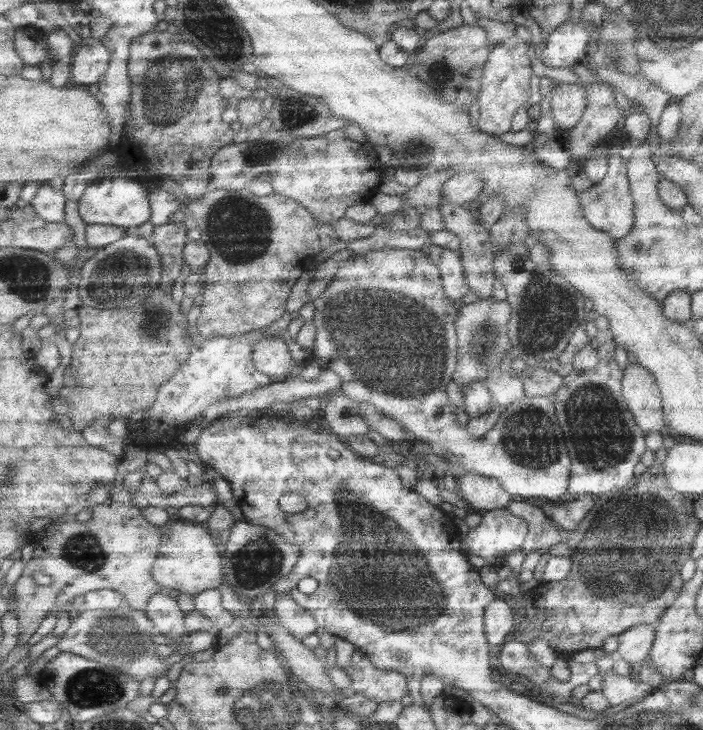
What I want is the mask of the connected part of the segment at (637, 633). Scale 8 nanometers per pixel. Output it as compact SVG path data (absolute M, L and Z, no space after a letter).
M633 626L629 632L623 632L617 636L617 652L615 658L629 664L633 670L637 670L645 660L649 660L649 650L655 638L655 628L651 626Z

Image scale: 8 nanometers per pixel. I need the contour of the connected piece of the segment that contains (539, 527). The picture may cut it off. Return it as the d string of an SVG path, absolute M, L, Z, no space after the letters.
M513 498L513 502L507 506L515 516L527 520L529 526L529 536L527 536L527 544L523 546L525 554L547 554L551 546L565 542L561 530L557 530L551 522L547 512L541 508L541 504L537 502L529 502L529 500L519 500Z

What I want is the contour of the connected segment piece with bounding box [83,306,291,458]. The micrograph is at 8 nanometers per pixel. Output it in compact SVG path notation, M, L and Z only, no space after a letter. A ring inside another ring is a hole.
M193 306L189 316L189 330L191 330L191 354L189 360L185 364L181 364L179 372L161 386L161 392L157 396L157 402L153 404L153 408L147 410L147 418L133 424L131 430L127 430L127 434L123 436L123 440L113 438L113 434L109 434L101 422L95 422L91 428L87 428L83 432L85 440L89 446L93 448L103 448L111 454L115 454L117 458L123 456L125 452L125 438L131 438L131 444L135 446L143 446L149 452L157 450L159 444L163 444L165 448L177 448L181 446L181 438L179 434L183 434L183 430L191 424L197 424L203 418L203 412L223 400L241 396L245 392L253 394L259 388L271 386L275 380L271 376L267 376L265 372L259 372L253 360L253 352L259 340L269 338L271 334L277 334L281 330L287 330L287 326L291 324L291 314L287 312L279 322L275 322L271 328L267 330L255 330L243 336L219 336L219 338L205 338L201 336L197 330L199 322L197 318L201 318L201 306ZM151 434L157 436L157 440L151 440Z

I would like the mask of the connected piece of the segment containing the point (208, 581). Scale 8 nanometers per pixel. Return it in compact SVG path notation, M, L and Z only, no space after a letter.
M165 524L161 526L163 542L161 542L161 556L157 556L157 564L153 568L153 576L163 590L177 590L179 594L189 594L193 598L201 596L203 592L217 590L223 582L227 582L225 572L225 556L221 556L215 538L201 526L191 524Z

